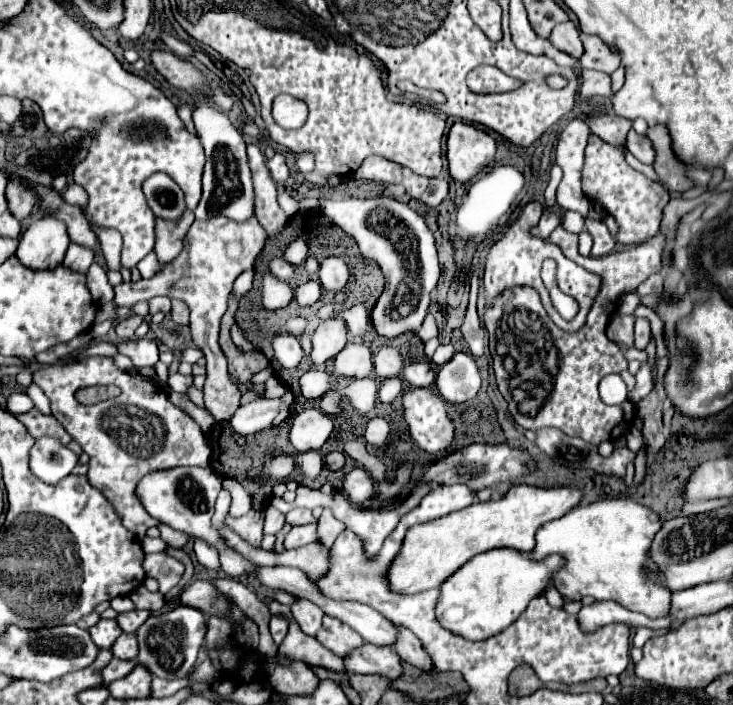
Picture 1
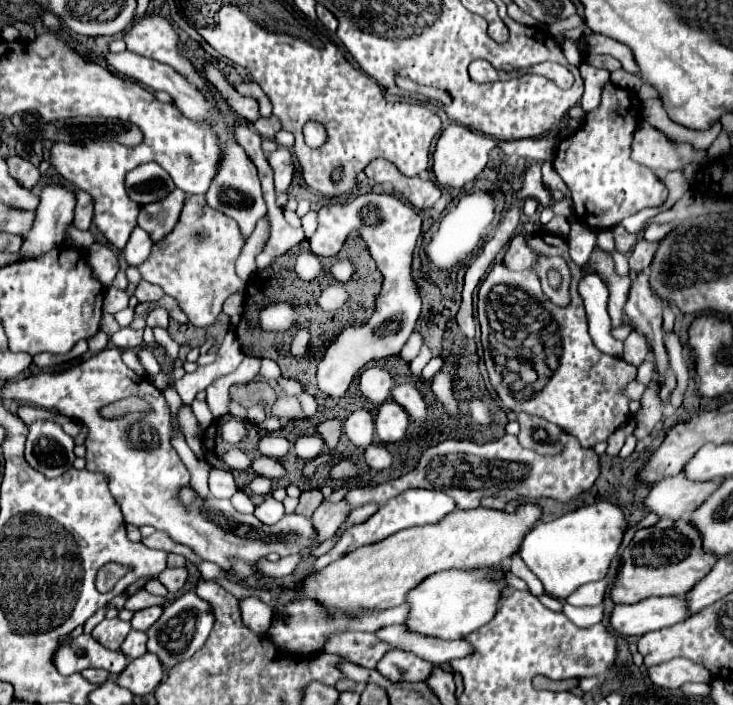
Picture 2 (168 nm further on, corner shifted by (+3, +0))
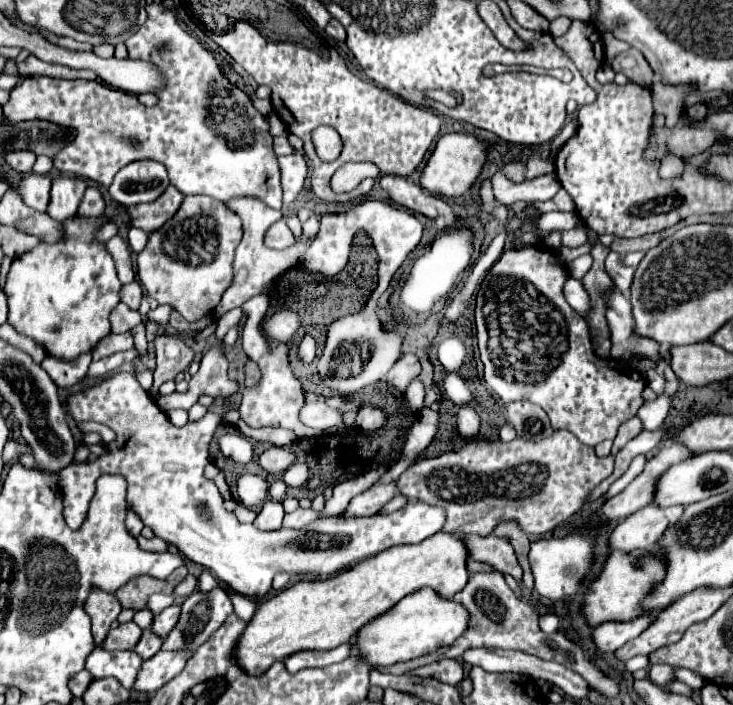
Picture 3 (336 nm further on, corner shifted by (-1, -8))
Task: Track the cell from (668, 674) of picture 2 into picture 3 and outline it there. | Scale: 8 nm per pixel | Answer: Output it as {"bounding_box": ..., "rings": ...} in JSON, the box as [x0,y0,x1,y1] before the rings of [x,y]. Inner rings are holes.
{"bounding_box":[649,665,677,689],"rings":[[[651,665],[651,669],[649,669],[649,679],[651,679],[655,685],[667,689],[669,683],[675,681],[675,671],[677,671],[677,667],[673,667],[673,665]]]}

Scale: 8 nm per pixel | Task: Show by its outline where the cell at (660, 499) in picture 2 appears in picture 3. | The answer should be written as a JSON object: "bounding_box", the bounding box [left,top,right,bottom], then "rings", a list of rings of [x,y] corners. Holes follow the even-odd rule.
{"bounding_box":[611,503,685,551],"rings":[[[653,503],[633,513],[625,521],[621,521],[611,533],[611,547],[621,551],[633,551],[651,547],[655,541],[663,537],[669,523],[681,519],[685,507],[655,507]]]}

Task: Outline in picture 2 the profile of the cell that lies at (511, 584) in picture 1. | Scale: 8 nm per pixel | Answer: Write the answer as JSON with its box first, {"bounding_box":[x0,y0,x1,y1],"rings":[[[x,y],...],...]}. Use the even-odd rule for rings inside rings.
{"bounding_box":[405,569,507,639],"rings":[[[487,569],[487,571],[441,571],[435,575],[429,575],[427,579],[423,579],[417,587],[413,587],[407,593],[409,615],[405,619],[405,627],[411,633],[419,633],[419,635],[427,635],[427,637],[463,639],[469,633],[473,633],[475,629],[489,623],[489,619],[493,619],[505,589],[507,589],[507,585],[501,581],[501,575],[493,573],[491,569]]]}

